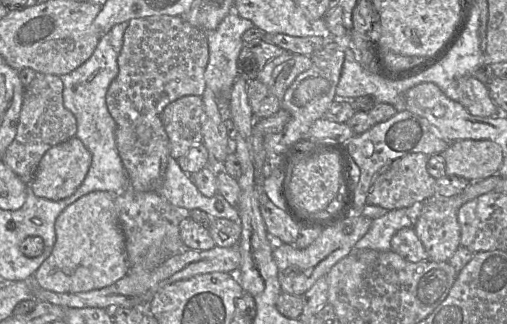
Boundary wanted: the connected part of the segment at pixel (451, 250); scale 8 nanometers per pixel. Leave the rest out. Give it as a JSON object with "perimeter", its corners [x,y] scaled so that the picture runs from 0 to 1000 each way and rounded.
{"perimeter":[[[862,599],[828,633],[828,660],[815,707],[842,775],[846,802],[884,809],[909,759],[909,704],[901,673],[903,648],[890,639],[884,608]]]}

